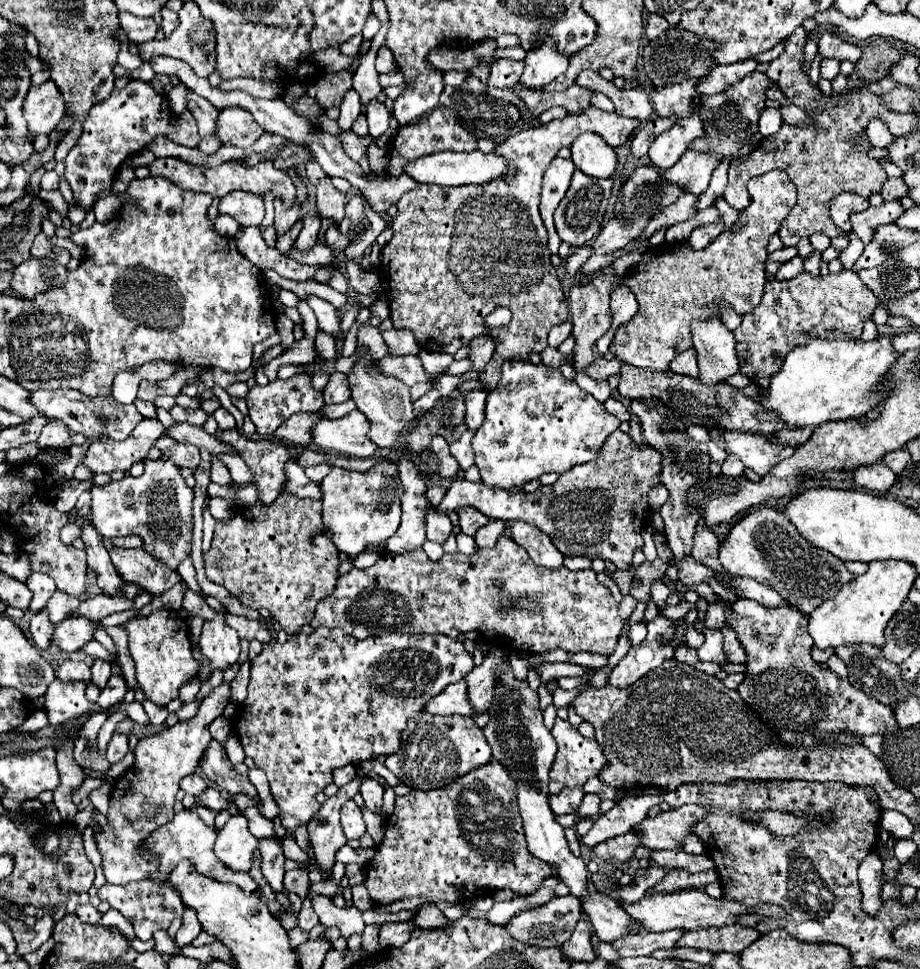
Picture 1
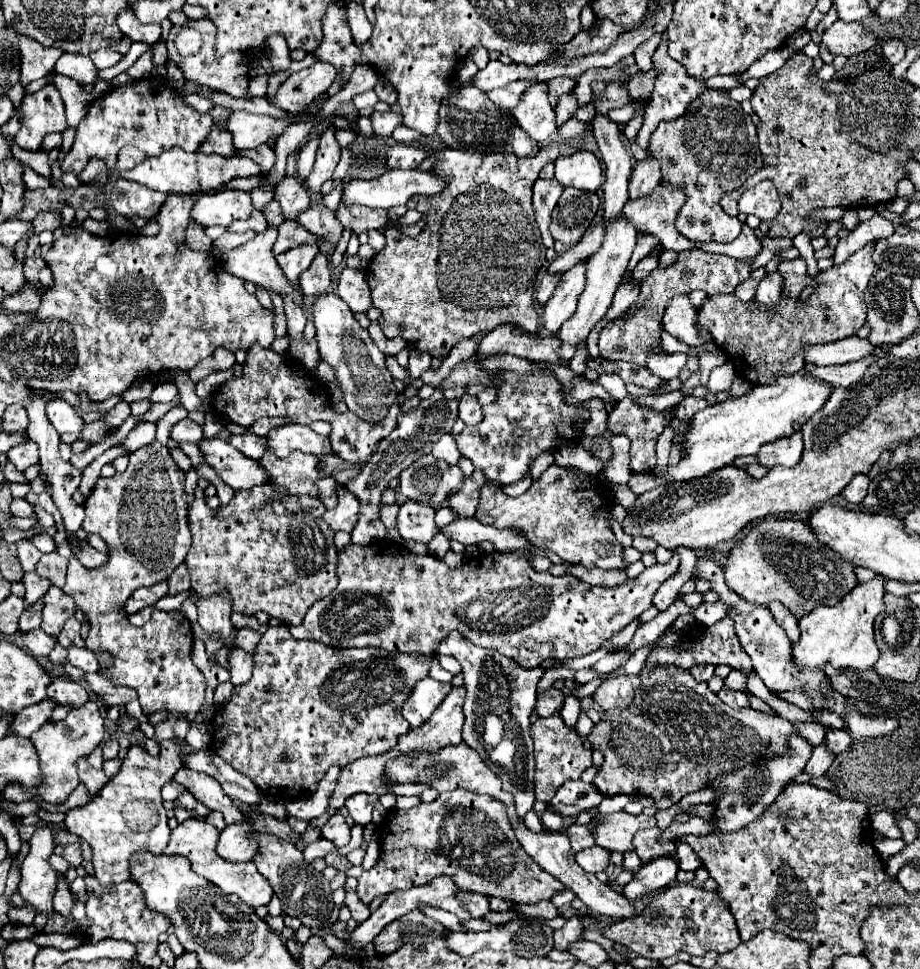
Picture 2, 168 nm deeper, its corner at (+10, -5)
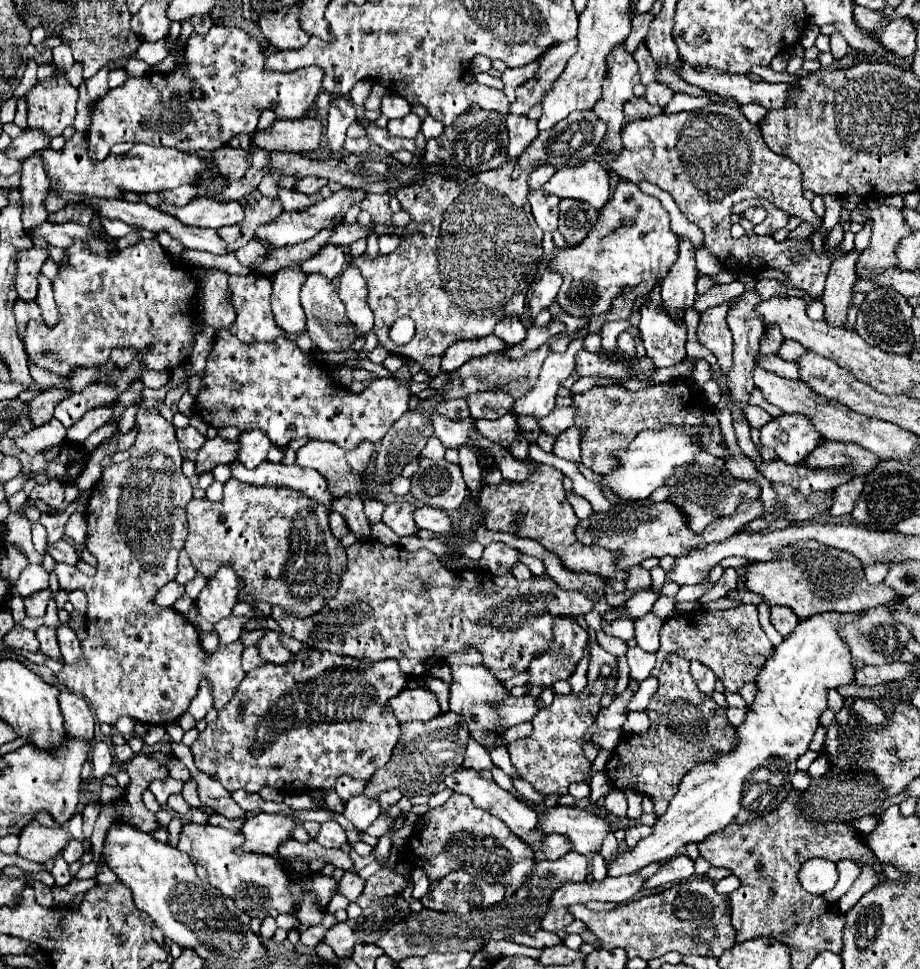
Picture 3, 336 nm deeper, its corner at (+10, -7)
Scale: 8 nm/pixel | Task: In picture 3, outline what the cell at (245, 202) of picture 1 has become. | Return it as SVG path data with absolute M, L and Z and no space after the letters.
M194 198L182 208L160 204L160 210L166 214L172 214L182 224L198 226L198 228L214 228L214 230L224 228L224 226L234 226L244 216L240 202L236 200L216 202L212 198Z

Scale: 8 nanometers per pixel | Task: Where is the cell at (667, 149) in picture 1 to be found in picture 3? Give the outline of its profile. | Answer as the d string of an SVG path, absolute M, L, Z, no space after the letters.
M622 180L614 190L612 200L606 204L606 208L600 210L598 224L594 224L586 240L582 240L582 244L574 248L556 252L556 256L550 260L550 266L558 270L564 278L556 300L564 308L564 312L568 312L570 316L592 318L612 306L612 300L620 294L620 288L624 284L636 286L642 280L662 278L666 276L666 272L670 270L670 264L674 264L676 258L678 258L678 236L670 230L668 212L662 208L662 204L656 198L644 194L638 188L638 184Z

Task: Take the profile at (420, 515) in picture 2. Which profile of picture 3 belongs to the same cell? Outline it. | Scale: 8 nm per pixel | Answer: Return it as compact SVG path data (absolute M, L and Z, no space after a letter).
M392 502L386 506L384 510L384 518L382 522L386 526L390 526L398 536L416 536L418 534L418 526L414 520L414 512L416 512L416 504L414 502Z

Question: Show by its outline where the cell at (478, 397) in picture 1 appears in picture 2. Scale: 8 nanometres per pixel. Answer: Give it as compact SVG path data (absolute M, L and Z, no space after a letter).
M466 396L460 402L460 418L468 424L468 426L476 426L482 420L482 406L478 402L476 396Z

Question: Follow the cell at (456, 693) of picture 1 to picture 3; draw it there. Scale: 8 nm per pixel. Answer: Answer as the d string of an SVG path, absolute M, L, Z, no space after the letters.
M406 688L398 696L394 696L388 706L394 710L398 722L408 722L408 720L428 722L440 714L440 704L436 700L436 694L426 688Z

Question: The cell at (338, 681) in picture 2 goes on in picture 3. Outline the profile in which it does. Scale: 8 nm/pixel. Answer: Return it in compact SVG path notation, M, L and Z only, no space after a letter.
M306 648L298 654L292 656L292 660L288 660L286 664L274 664L274 662L266 662L264 666L258 666L254 668L252 672L246 674L246 678L242 680L242 684L236 688L236 694L234 698L218 712L218 718L214 722L210 722L206 726L204 732L200 732L198 740L192 744L192 754L194 754L194 762L198 766L198 770L206 772L208 776L216 778L228 792L234 792L234 790L248 790L248 792L260 792L264 786L272 786L272 788L278 788L282 792L288 792L288 794L298 794L298 792L308 792L308 790L318 790L318 788L334 788L336 784L336 778L346 774L350 778L358 778L358 780L368 780L378 768L382 768L390 756L392 756L392 750L400 738L400 722L396 720L394 712L388 710L388 700L398 696L398 692L402 692L406 688L406 674L402 674L400 670L396 672L388 660L382 662L382 664L372 664L372 670L374 672L364 672L364 670L356 670L356 668L346 668L346 666L338 666L334 660L342 660L342 656L334 656L330 652L318 652L316 648Z

